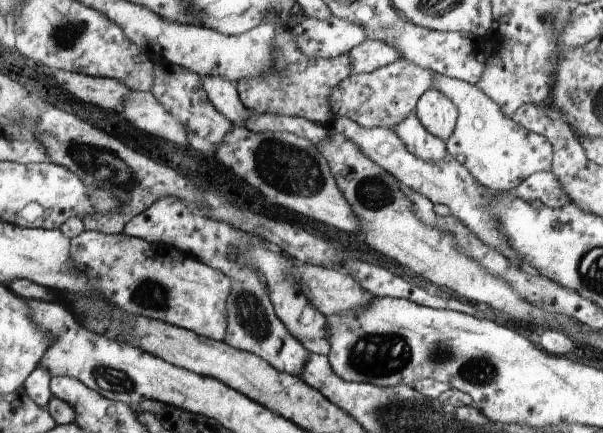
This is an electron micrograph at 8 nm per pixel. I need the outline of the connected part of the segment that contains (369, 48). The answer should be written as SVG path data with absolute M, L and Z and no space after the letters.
M365 40L358 44L349 53L351 70L355 74L373 72L383 68L400 58L394 46L389 46L379 40Z

